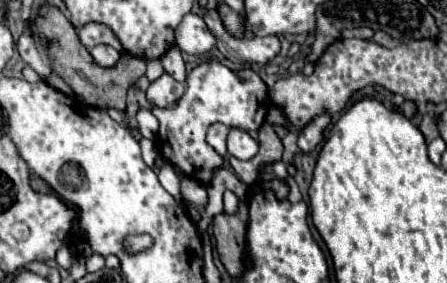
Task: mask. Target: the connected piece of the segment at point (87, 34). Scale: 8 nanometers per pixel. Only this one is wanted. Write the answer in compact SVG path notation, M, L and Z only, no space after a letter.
M88 22L84 24L80 30L78 30L78 36L80 36L80 42L86 46L86 48L94 48L98 44L108 44L108 46L114 46L122 52L122 46L116 38L116 34L112 32L112 28L108 28L106 24L100 24L100 22Z

